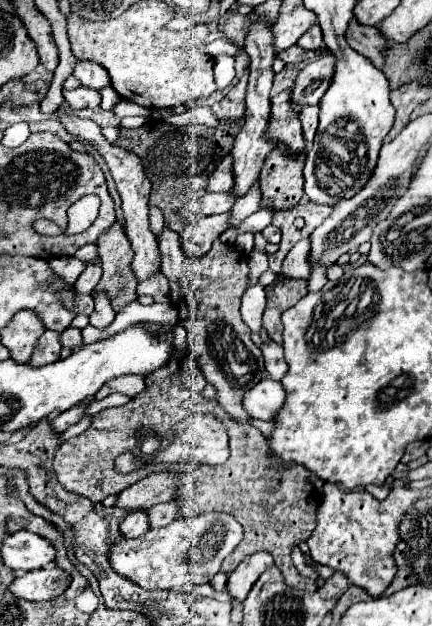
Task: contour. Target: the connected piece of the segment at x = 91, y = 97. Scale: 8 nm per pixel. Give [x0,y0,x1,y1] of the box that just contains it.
[64,85,102,109]

